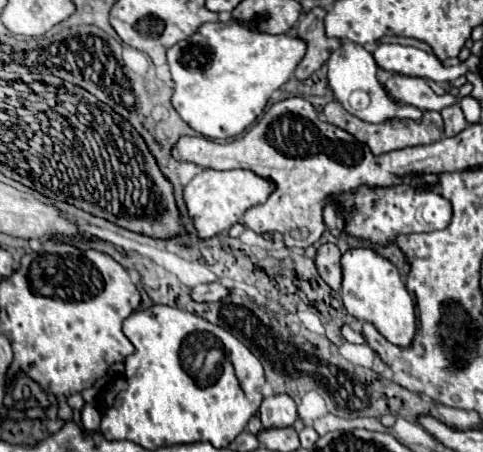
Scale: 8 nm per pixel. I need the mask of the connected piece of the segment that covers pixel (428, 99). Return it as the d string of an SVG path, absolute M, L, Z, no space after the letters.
M395 73L391 79L385 81L385 87L395 101L415 105L421 111L441 111L443 107L457 103L457 99L441 99L437 93L433 93L423 77L403 77Z

